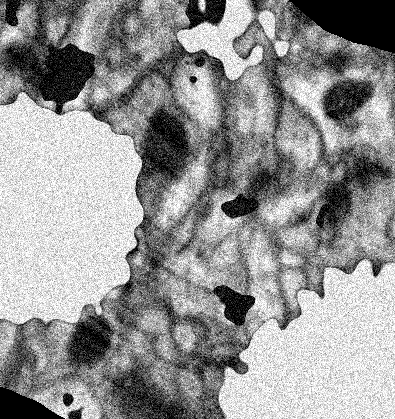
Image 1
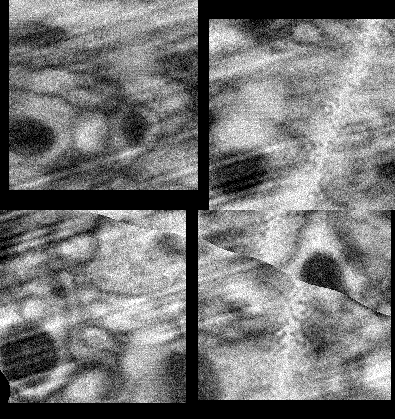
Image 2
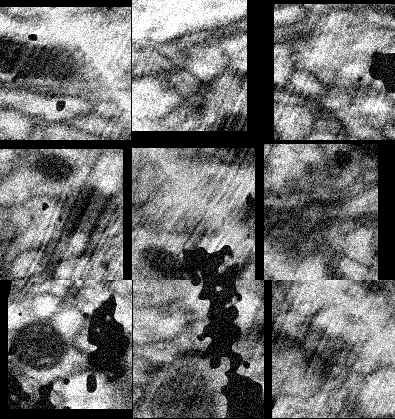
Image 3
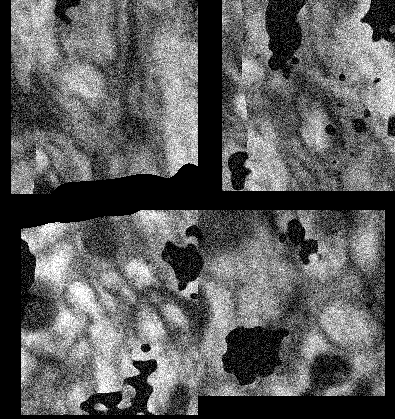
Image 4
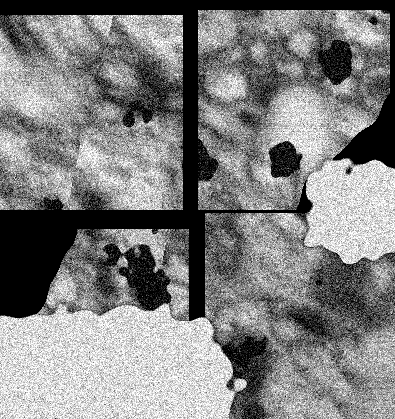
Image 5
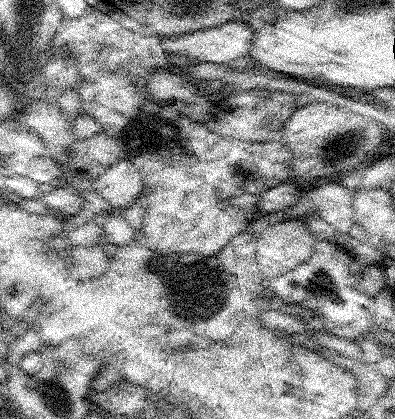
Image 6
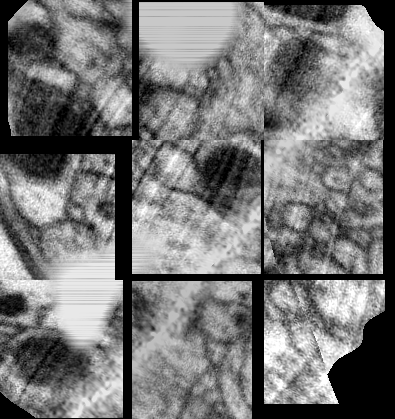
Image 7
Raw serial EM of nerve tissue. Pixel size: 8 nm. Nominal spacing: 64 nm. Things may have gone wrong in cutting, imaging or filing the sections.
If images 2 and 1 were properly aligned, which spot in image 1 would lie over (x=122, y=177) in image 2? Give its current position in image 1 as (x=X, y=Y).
(x=159, y=267)

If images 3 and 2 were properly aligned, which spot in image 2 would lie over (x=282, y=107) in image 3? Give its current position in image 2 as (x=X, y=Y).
(x=267, y=137)

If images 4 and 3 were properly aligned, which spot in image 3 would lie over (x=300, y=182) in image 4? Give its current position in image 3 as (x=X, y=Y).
(x=203, y=124)

